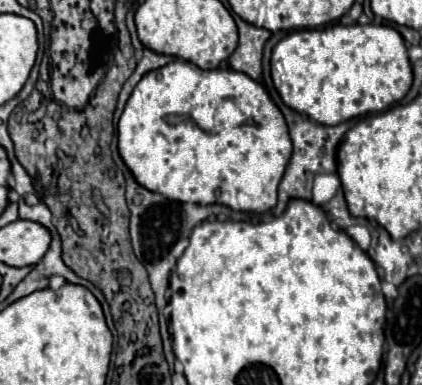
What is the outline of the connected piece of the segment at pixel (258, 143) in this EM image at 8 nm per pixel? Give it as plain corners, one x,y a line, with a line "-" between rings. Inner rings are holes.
173,60
165,68
157,68
153,72
147,72
141,78
141,84
137,84
137,88
133,90
133,94
127,100
127,106
125,106
125,110
119,118
117,138
119,138
119,154
121,154
123,162
131,170
137,184
141,184
143,188
157,192
157,194
161,194
169,200
175,200
175,202
193,202
193,204
201,204
201,206
221,204
221,206
227,206
227,208
237,210
237,212
267,212
267,210
275,208
277,186
279,186
279,182
285,174
285,168
287,168
287,164
291,160
291,152
293,152
285,118
281,116
279,108
273,104
273,100
269,98
269,94
265,92
265,88
261,84
257,84
255,80
251,80
243,72
235,72
235,70
229,70
229,68
201,70
195,64
185,62
185,60

